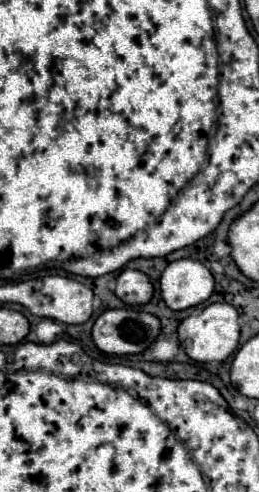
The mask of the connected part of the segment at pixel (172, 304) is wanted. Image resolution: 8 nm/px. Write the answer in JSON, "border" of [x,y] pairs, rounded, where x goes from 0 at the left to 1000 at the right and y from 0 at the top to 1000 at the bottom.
{"border":[[[691,526],[637,543],[622,559],[622,600],[653,628],[699,632],[753,624],[822,596],[815,551],[745,526]]]}

